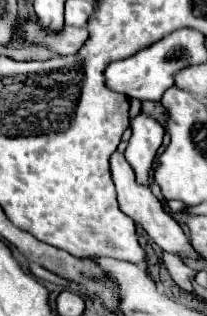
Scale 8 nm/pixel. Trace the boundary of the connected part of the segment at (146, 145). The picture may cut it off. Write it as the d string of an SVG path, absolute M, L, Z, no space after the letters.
M140 113L132 119L132 137L126 149L126 161L132 165L140 185L150 185L150 169L158 147L162 145L164 129L152 117Z

